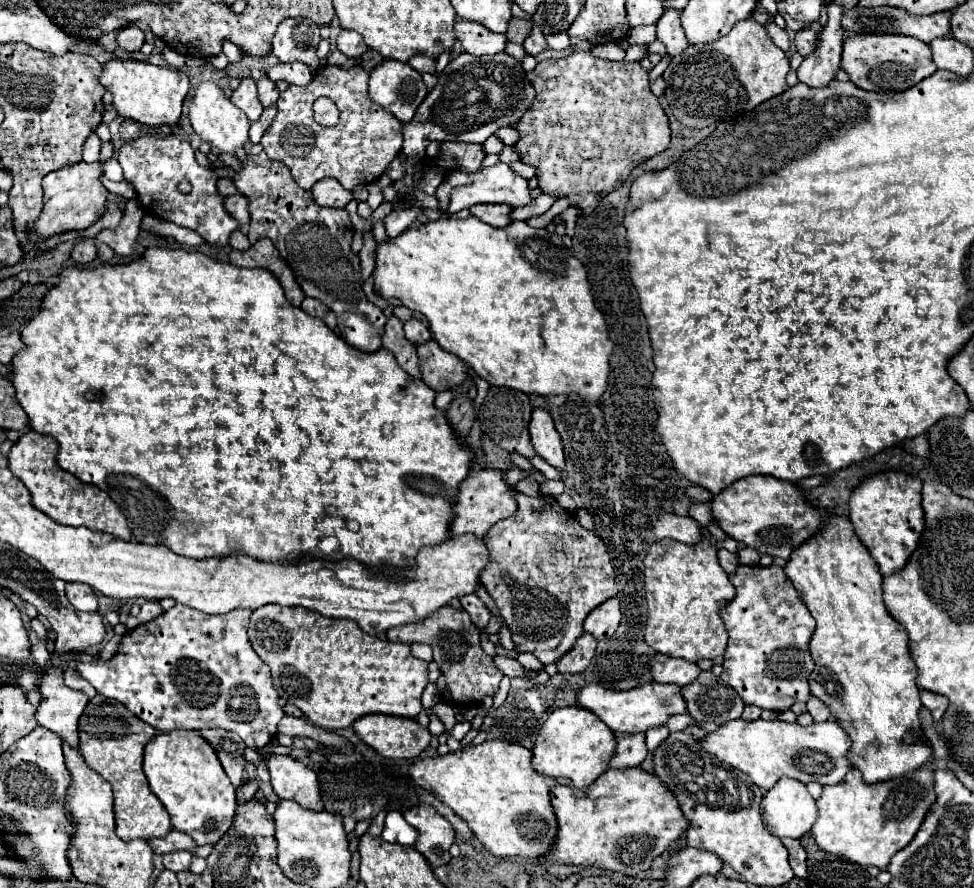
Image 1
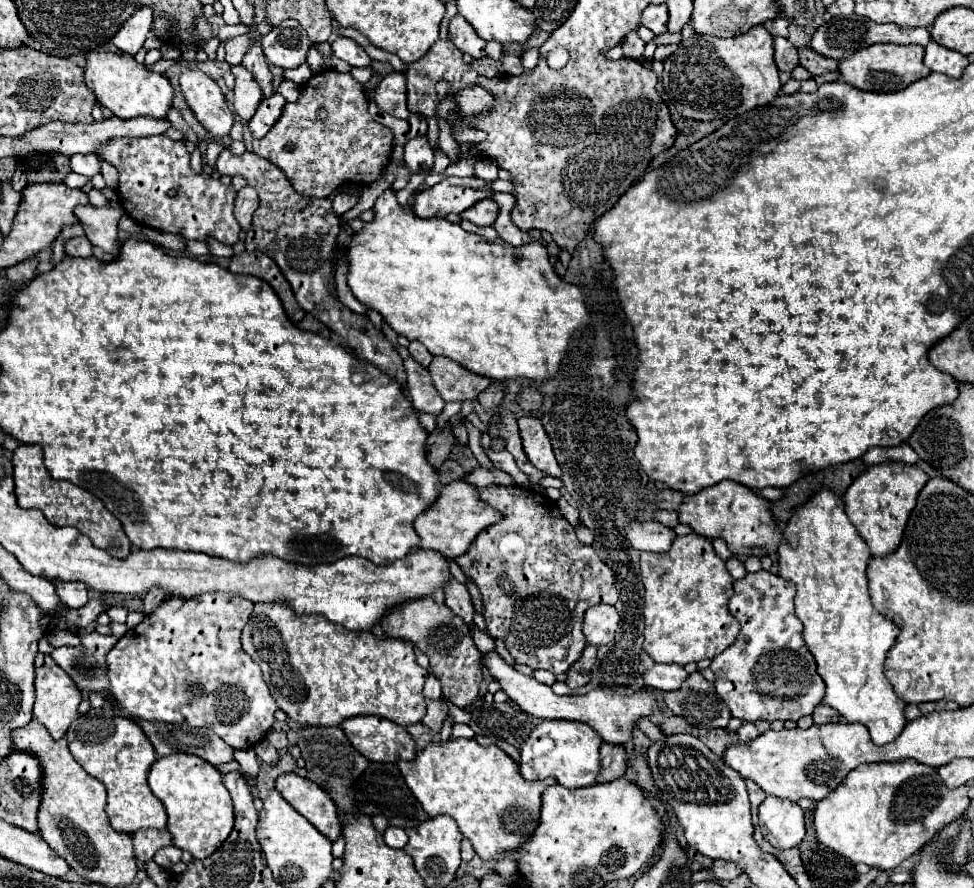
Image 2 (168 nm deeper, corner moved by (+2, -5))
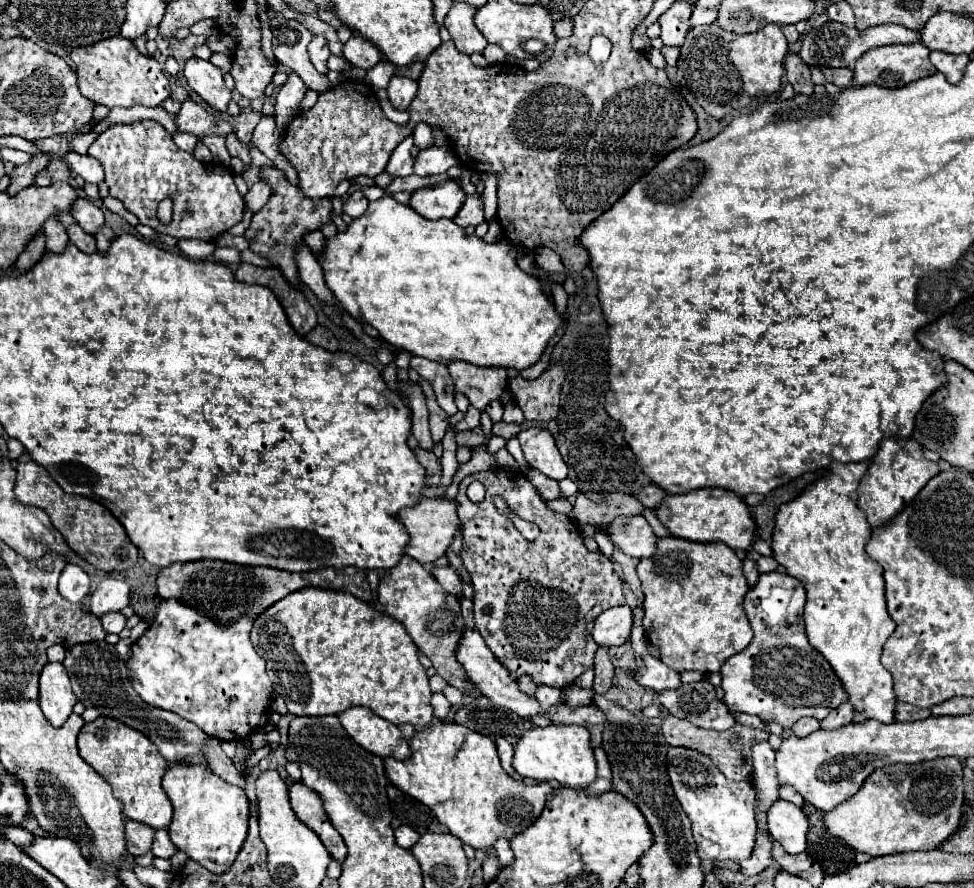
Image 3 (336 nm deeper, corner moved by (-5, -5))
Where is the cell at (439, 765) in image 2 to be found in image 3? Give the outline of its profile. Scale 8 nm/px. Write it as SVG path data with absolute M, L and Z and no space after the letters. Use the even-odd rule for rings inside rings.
M438 722L438 724L418 730L410 738L410 750L412 750L412 754L408 760L384 758L386 776L390 778L390 782L396 788L400 788L402 792L406 792L408 796L412 796L418 802L422 802L424 806L428 806L436 814L438 822L448 826L454 836L458 836L462 842L466 842L472 848L482 850L482 852L488 852L500 836L510 840L518 832L532 826L536 822L536 818L540 816L540 812L544 810L548 794L552 792L552 786L548 782L528 786L528 784L522 784L522 782L516 782L514 778L510 778L500 766L494 740L490 736L482 736L482 734L468 730L466 726L460 726L454 722Z

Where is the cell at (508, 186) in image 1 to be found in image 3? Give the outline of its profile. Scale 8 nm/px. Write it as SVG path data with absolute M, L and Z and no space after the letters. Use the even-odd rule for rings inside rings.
M444 180L436 186L426 186L412 192L410 206L428 220L454 218L464 202L464 196L464 190L458 188L454 180Z

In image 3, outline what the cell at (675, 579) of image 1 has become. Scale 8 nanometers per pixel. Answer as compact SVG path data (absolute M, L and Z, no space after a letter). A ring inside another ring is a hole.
M658 538L656 556L642 558L636 566L638 578L644 592L644 630L646 638L660 648L660 660L674 668L676 672L698 670L698 672L718 672L722 664L742 652L752 640L752 628L742 608L744 594L750 590L746 576L742 572L742 560L726 544L698 544L682 538Z

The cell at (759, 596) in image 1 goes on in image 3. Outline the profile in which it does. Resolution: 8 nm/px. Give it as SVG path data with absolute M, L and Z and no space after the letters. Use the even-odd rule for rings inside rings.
M786 572L762 574L758 584L748 590L744 610L754 638L746 650L728 658L720 670L724 704L730 710L758 716L764 722L778 722L782 728L792 728L798 718L812 716L822 720L830 710L848 700L848 692L832 666L806 640L802 620L804 604L806 590L802 582Z

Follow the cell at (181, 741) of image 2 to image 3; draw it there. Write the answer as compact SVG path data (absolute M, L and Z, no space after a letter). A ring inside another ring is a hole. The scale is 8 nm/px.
M106 642L76 644L70 650L66 650L66 658L62 664L68 668L78 702L82 702L86 708L96 708L102 716L114 718L148 736L170 764L178 762L184 756L202 754L206 734L200 728L196 728L196 724L190 724L188 720L176 716L174 712L144 704L144 700L140 700L140 696L136 696L134 688L130 686L126 678L126 664L120 660L112 644Z

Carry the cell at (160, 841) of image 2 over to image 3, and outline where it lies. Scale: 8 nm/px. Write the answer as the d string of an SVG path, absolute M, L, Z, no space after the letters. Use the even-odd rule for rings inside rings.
M130 818L124 820L124 828L126 828L126 850L128 850L128 854L140 856L152 848L152 838L156 832L154 828L150 828L148 824L140 824L136 820L130 820Z

